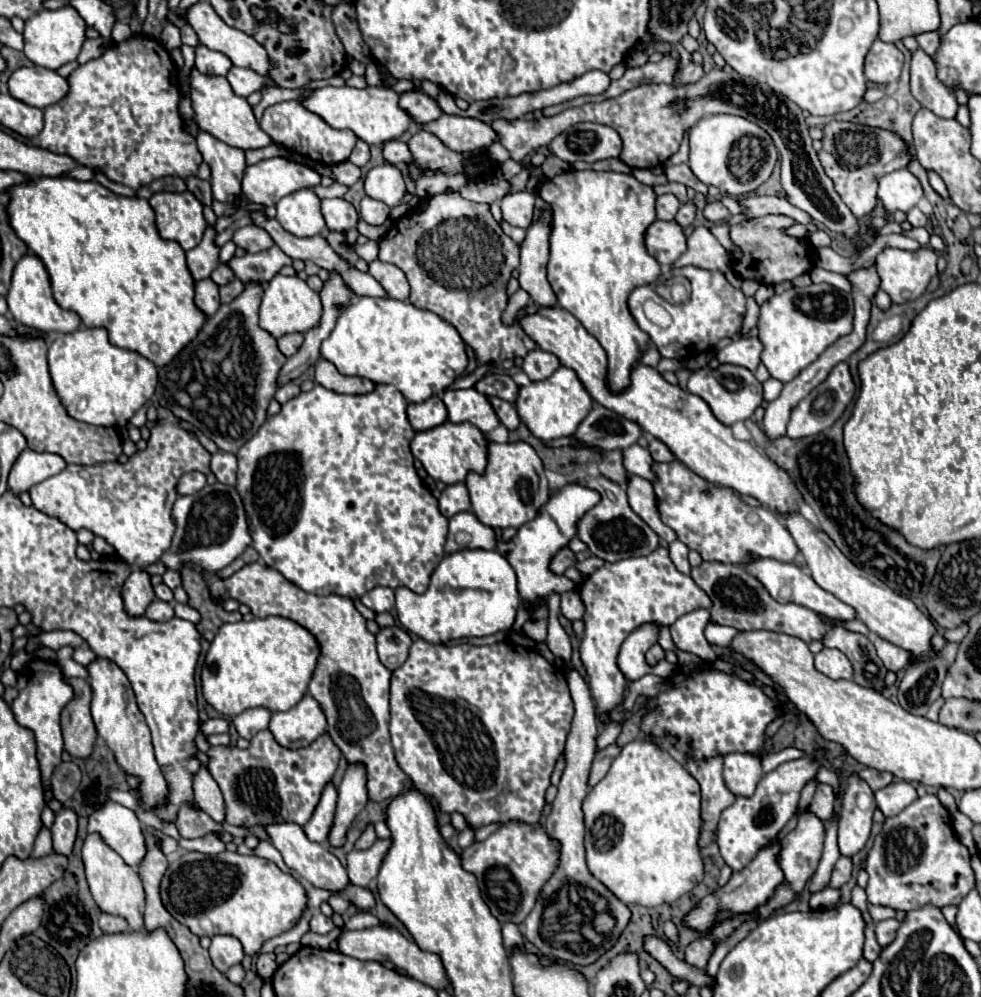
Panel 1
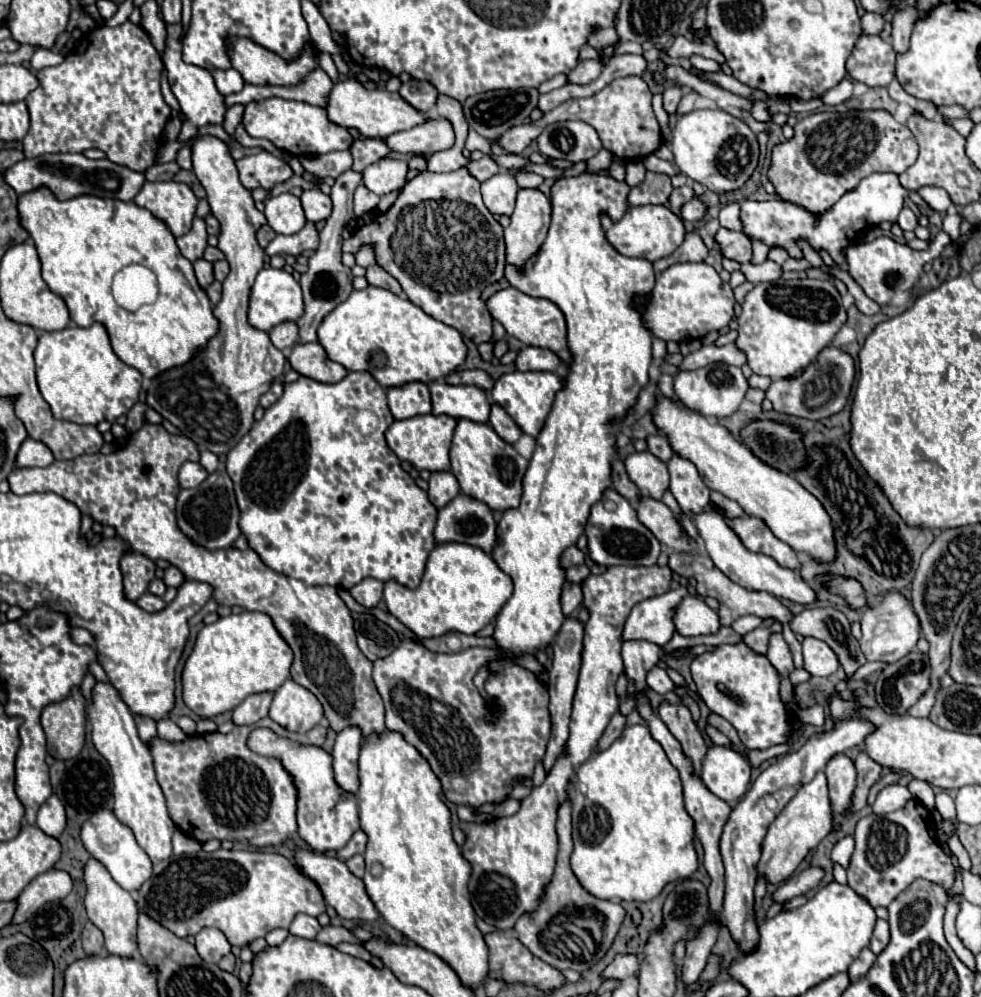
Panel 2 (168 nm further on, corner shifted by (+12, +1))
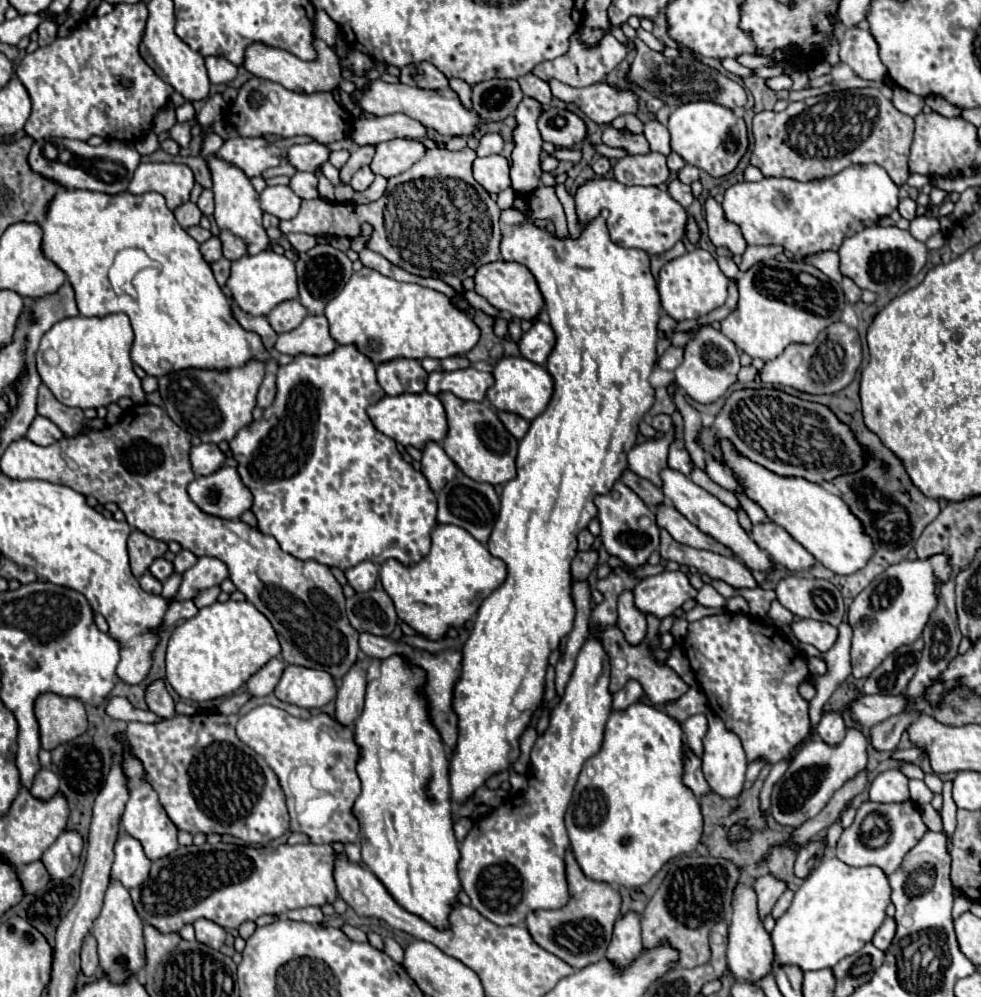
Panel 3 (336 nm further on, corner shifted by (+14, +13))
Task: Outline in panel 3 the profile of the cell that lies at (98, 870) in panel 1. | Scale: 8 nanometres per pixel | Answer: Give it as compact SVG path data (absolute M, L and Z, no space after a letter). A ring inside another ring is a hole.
M112 879L104 897L104 907L100 915L94 921L92 935L98 941L98 955L100 955L100 967L112 981L124 981L130 973L138 973L140 967L144 967L144 939L142 939L142 919L138 917L128 889ZM124 955L128 959L126 965L118 965L116 957Z

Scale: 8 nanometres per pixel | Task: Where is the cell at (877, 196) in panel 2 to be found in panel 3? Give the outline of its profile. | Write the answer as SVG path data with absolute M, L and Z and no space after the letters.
M852 165L842 173L824 179L824 181L794 181L794 179L774 179L764 177L758 183L736 183L724 193L724 213L726 219L736 223L748 241L748 245L782 245L786 251L796 257L820 253L820 251L838 251L846 237L874 225L878 219L888 217L898 205L898 185L888 177L880 165Z

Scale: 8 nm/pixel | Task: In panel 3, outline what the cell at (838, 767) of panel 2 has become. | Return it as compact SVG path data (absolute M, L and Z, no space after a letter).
M824 713L816 731L818 737L828 745L840 745L842 737L846 735L846 725L840 713Z

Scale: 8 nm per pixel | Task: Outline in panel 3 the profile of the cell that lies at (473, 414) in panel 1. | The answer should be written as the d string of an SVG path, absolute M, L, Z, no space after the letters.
M474 367L460 371L438 371L428 375L426 391L432 395L454 393L464 401L482 401L486 397L486 389L494 383L492 373L482 373Z

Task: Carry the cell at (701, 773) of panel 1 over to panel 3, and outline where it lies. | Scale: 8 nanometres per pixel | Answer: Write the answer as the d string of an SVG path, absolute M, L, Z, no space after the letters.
M648 615L648 635L646 635L646 641L638 647L632 647L624 641L624 635L618 627L608 627L602 635L602 645L610 657L610 669L612 669L612 679L610 679L610 693L616 693L618 689L622 689L622 685L626 685L628 679L636 679L642 687L644 687L644 693L646 697L652 701L652 705L658 705L658 707L666 707L666 703L670 701L678 701L678 697L682 697L682 693L686 693L688 685L668 667L668 665L658 665L654 659L652 659L652 653L650 653L650 647L658 647L660 643L660 637L658 637L658 625L660 625L660 619Z

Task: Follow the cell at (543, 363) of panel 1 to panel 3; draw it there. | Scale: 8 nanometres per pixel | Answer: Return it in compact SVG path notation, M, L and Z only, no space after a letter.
M536 321L518 341L522 357L526 357L532 363L544 365L552 347L554 347L554 331L548 321Z

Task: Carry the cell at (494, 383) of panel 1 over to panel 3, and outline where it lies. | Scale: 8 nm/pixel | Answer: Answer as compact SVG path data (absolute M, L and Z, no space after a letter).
M448 357L444 361L440 361L444 371L458 371L458 369L466 369L470 367L470 361L466 357Z

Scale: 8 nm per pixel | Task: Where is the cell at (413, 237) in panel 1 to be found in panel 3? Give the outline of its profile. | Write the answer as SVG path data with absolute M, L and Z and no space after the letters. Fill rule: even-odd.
M430 149L426 155L412 165L406 173L388 179L386 193L368 205L352 203L326 203L324 199L302 201L300 213L290 221L280 221L282 233L308 233L308 235L336 235L354 239L362 223L374 227L370 249L386 257L392 265L422 277L436 277L450 285L456 295L452 303L470 313L470 305L462 297L464 277L474 277L478 267L500 261L498 245L502 239L500 231L500 207L488 191L476 183L472 177L472 163L476 153L472 149L448 151L448 149ZM434 157L446 157L446 173L442 161Z

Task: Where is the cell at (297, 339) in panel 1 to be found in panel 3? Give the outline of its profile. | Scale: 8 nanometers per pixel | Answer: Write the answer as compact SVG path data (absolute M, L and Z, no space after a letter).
M292 299L292 301L284 301L284 303L276 305L268 313L268 323L272 325L272 329L276 333L288 333L288 331L296 329L306 315L308 315L308 311L296 299Z

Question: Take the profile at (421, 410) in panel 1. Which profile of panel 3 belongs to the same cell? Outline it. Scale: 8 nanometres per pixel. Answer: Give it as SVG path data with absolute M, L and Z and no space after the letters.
M394 359L390 363L378 365L378 383L390 397L404 393L424 393L426 377L428 373L422 369L420 361L414 359Z

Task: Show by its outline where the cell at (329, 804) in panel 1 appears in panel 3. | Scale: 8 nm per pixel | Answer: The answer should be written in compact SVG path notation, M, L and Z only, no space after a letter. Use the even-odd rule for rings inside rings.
M260 705L240 717L236 733L242 743L260 753L266 763L274 769L280 785L286 793L286 803L290 811L290 829L306 833L312 843L350 843L358 839L358 821L352 813L352 805L360 795L360 779L356 775L358 747L352 739L352 729L338 725L328 715L314 715L310 719L296 719L282 709L272 705ZM298 765L312 767L312 785L324 793L330 793L330 803L308 803L308 807L298 813L294 807L294 795L288 787L288 775Z

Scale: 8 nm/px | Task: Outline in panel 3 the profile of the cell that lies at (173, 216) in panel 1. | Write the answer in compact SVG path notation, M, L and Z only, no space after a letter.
M140 163L128 191L132 195L142 195L156 191L166 199L170 211L176 211L182 203L190 199L194 187L194 175L188 165L180 163Z

